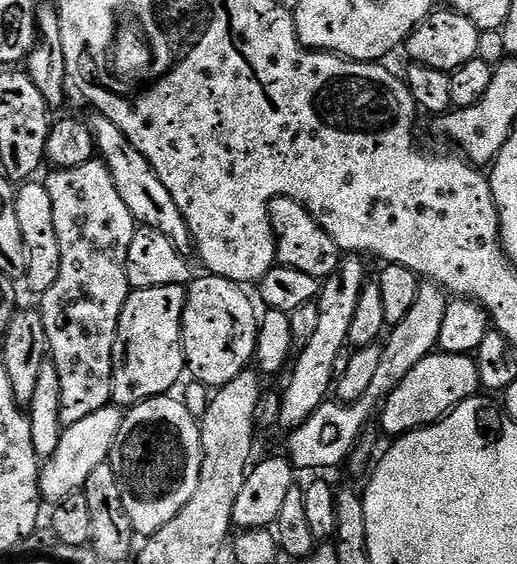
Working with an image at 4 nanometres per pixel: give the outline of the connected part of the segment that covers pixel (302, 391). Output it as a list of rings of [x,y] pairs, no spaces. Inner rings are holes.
[[[359,254],[344,255],[339,261],[339,271],[326,277],[325,283],[319,289],[317,303],[320,313],[317,330],[298,349],[293,360],[293,367],[290,369],[292,370],[291,381],[288,382],[287,389],[284,390],[279,400],[278,423],[284,424],[284,429],[301,427],[313,414],[313,410],[317,410],[325,403],[332,391],[333,381],[337,376],[337,365],[344,355],[343,348],[348,347],[347,339],[349,338],[349,326],[353,323],[353,313],[357,310],[357,302],[363,293],[363,285],[369,280],[363,260],[364,257]]]

